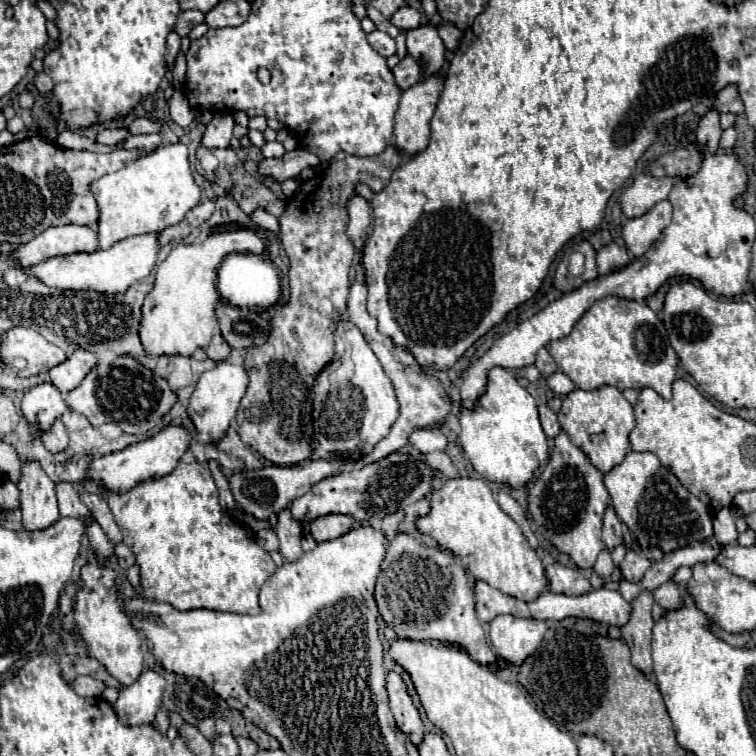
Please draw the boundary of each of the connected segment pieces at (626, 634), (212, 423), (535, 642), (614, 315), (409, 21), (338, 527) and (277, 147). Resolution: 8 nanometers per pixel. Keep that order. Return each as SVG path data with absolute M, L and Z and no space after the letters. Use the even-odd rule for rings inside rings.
M641 593L633 601L633 613L627 625L621 627L623 639L631 649L631 663L645 675L651 677L653 673L653 659L651 659L651 629L655 625L651 617L653 595Z
M229 361L215 365L215 369L205 371L199 377L187 409L189 409L189 415L195 423L195 427L197 427L197 435L199 435L201 443L217 443L227 433L229 423L235 419L239 401L247 391L247 385L249 385L249 375L245 371L245 367L233 365Z
M497 615L497 619L491 621L489 637L499 657L513 665L521 665L539 647L545 631L545 621Z
M605 297L605 299L597 301L577 321L571 335L549 343L549 353L553 355L553 359L561 367L561 371L565 375L569 375L569 379L575 383L575 387L585 389L585 391L601 389L605 385L617 387L619 391L625 391L625 389L641 391L643 387L651 387L663 399L671 399L671 385L677 379L675 373L677 373L679 357L669 343L663 321L643 301L627 301L627 299L617 299L617 297Z
M405 5L393 13L391 23L403 31L409 31L409 29L415 29L421 25L421 13L417 9Z
M323 515L323 517L317 517L309 523L311 535L317 543L341 537L353 525L355 525L355 519L351 515Z
M271 141L271 143L265 143L261 147L261 153L263 153L263 157L283 157L285 155L285 149L283 149L281 143Z

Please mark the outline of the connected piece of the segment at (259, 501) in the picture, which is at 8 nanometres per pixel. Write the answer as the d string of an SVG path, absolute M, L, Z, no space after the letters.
M317 459L317 461L303 461L299 465L291 465L291 467L265 467L265 469L247 469L247 471L237 471L231 479L231 491L233 497L237 501L237 505L253 515L255 519L267 519L271 513L279 513L281 509L289 507L289 503L301 495L305 495L313 485L317 485L321 479L327 479L329 475L337 475L339 469L345 465L345 459L333 459L333 461L325 461L325 459Z

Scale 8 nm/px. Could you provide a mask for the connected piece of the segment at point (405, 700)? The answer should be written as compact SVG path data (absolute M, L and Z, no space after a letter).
M397 673L387 675L387 693L389 693L389 707L395 717L397 727L401 731L405 731L405 735L409 735L409 739L415 747L419 747L425 731L423 731L419 711L413 707L411 697L407 695L401 675L397 675Z

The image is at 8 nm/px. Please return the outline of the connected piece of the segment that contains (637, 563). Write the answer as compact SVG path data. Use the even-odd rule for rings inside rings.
M627 551L623 563L621 563L621 573L627 581L631 583L639 583L643 579L643 575L647 573L647 569L651 567L651 561L647 557L643 557L637 551Z

